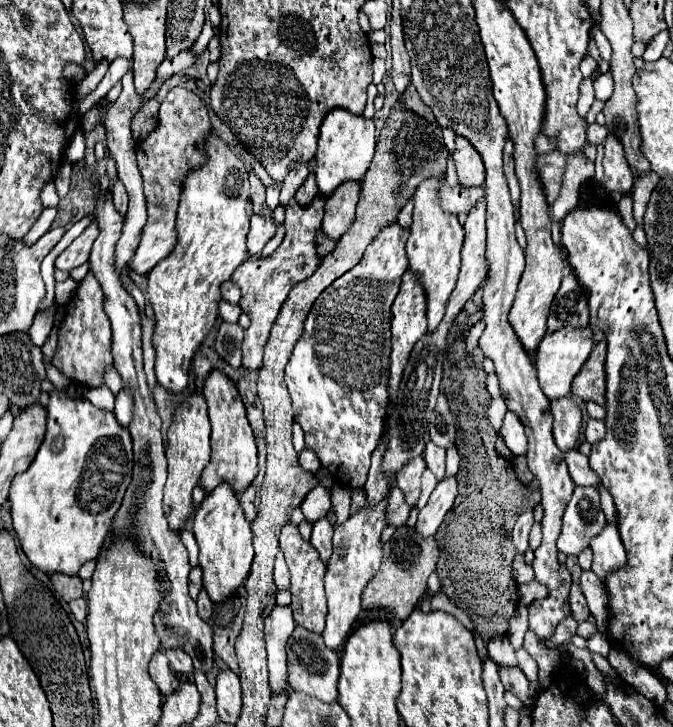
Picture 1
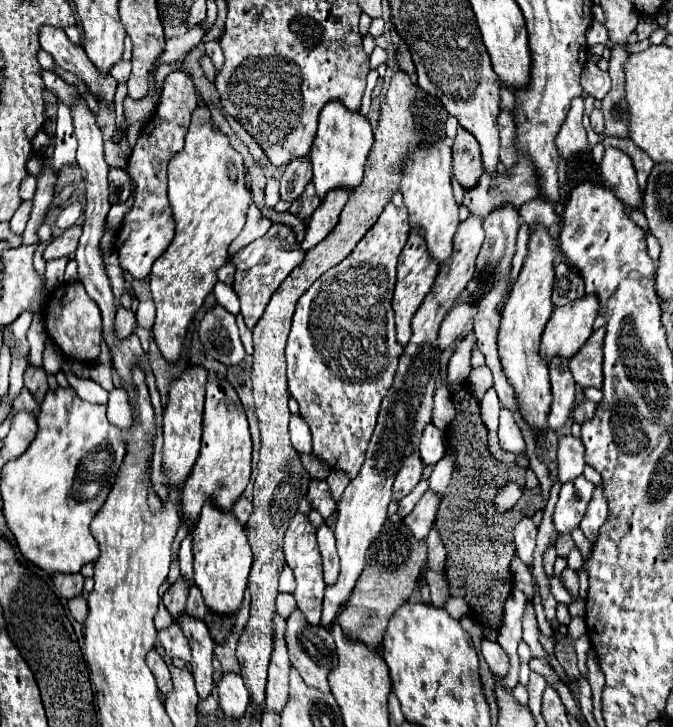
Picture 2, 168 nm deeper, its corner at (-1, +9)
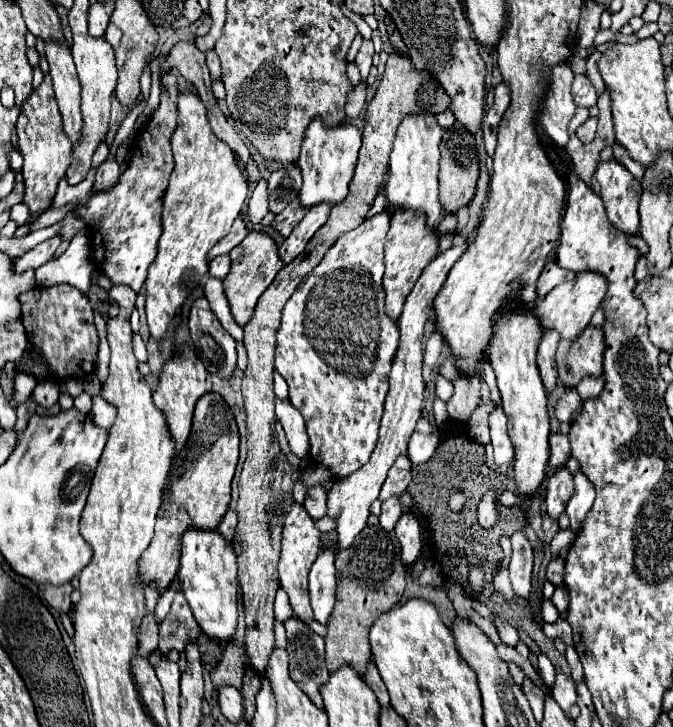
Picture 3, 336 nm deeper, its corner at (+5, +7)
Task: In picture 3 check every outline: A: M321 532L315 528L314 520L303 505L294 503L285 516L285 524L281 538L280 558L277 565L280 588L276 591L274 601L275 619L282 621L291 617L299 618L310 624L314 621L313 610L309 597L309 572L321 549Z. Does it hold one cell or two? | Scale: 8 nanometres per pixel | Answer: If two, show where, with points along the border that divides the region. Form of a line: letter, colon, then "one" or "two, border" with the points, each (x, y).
A: two, border (280, 586), (288, 597), (293, 616)

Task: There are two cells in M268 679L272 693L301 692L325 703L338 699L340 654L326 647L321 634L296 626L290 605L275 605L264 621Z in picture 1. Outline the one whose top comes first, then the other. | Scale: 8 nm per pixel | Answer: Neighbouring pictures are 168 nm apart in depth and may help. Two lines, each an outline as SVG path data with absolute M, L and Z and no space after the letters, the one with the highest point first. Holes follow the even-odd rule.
M275 605L264 621L264 640L268 659L268 679L272 693L289 691L287 685L286 643L296 624L290 605Z
M296 626L295 632L286 643L287 685L289 691L301 692L316 697L325 703L338 699L340 674L340 654L326 647L321 634L312 633L304 627Z

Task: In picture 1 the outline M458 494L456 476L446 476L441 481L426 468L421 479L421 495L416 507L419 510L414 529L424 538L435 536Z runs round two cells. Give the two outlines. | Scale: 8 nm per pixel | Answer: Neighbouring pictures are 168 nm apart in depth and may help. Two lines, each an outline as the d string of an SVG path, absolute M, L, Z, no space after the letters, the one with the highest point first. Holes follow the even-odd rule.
M426 468L422 474L421 495L419 496L419 502L416 505L418 510L421 510L427 505L429 497L431 496L431 493L433 493L437 484L438 480L435 478L435 475L429 470L429 468Z
M446 476L438 481L427 505L419 510L414 529L424 538L435 536L448 511L451 510L458 494L456 476Z

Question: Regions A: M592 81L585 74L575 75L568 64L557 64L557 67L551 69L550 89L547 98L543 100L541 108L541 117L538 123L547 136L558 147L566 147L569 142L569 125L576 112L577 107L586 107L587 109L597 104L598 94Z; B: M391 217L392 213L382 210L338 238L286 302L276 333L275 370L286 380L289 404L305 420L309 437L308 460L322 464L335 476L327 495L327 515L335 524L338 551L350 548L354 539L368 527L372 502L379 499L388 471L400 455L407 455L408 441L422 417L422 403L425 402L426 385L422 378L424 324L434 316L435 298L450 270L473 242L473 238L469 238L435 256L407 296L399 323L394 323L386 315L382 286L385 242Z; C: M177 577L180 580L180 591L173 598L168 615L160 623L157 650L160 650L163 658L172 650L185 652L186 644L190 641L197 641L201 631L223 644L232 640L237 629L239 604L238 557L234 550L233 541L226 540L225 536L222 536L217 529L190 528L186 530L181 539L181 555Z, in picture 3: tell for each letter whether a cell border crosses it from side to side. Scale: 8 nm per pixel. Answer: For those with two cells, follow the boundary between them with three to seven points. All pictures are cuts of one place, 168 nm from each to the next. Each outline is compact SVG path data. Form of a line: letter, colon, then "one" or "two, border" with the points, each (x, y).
A: two, border (575, 75), (571, 83), (570, 92), (576, 107)
B: two, border (397, 323), (398, 345), (389, 369), (378, 437), (365, 463), (348, 475), (335, 479)
C: two, border (180, 589), (191, 610), (201, 630)

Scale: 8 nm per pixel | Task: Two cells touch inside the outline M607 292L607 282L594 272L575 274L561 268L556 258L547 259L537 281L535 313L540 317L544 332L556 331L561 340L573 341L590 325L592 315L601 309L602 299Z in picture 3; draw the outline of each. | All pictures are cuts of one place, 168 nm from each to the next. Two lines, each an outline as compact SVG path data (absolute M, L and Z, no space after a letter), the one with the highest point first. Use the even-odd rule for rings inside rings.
M556 258L547 259L546 265L537 281L537 300L544 300L553 288L556 288L559 284L574 280L576 275L571 270L561 268Z
M594 272L576 275L572 281L559 284L553 288L544 300L537 300L535 313L540 317L544 332L556 331L561 340L573 341L590 325L592 315L601 309L602 299L607 292L607 282Z

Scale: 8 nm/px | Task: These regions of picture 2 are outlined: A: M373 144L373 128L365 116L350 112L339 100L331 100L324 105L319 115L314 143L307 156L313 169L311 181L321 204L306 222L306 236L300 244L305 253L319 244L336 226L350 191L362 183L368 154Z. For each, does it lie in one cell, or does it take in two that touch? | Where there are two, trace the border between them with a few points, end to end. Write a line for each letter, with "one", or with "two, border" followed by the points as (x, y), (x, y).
A: two, border (349, 191), (342, 187), (332, 189), (321, 199)

